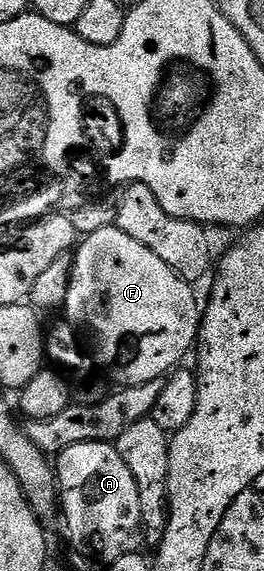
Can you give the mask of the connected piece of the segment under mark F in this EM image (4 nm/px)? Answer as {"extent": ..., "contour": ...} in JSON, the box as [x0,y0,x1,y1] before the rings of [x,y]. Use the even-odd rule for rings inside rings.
{"extent":[64,225,204,386],"contour":[[[112,225],[81,239],[74,254],[64,314],[83,331],[90,330],[94,337],[94,354],[103,366],[101,369],[111,379],[114,377],[122,386],[139,386],[165,379],[181,363],[178,361],[189,350],[191,353],[195,349],[204,310],[200,302],[198,306],[194,289],[191,283],[168,268],[168,264],[164,264],[164,260],[160,260],[152,248],[144,248],[140,240],[132,240],[132,236],[119,230],[117,225]]]}

